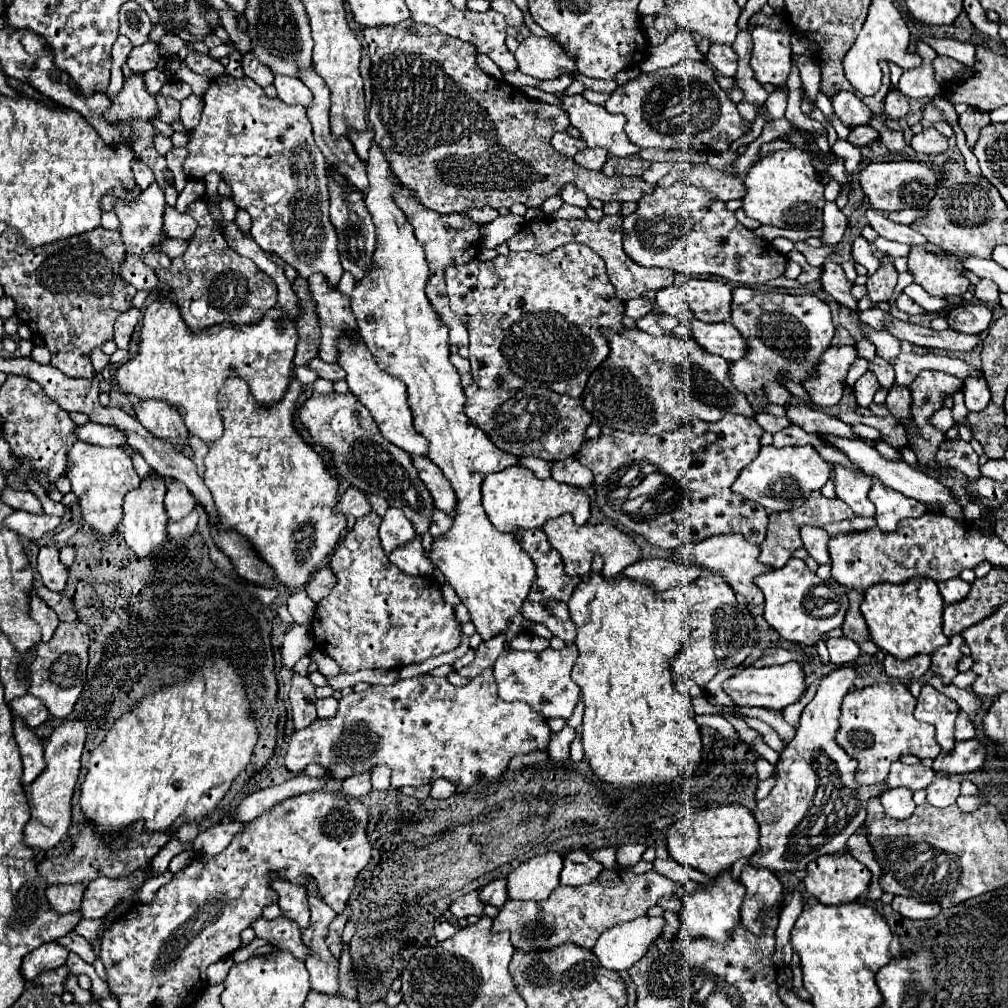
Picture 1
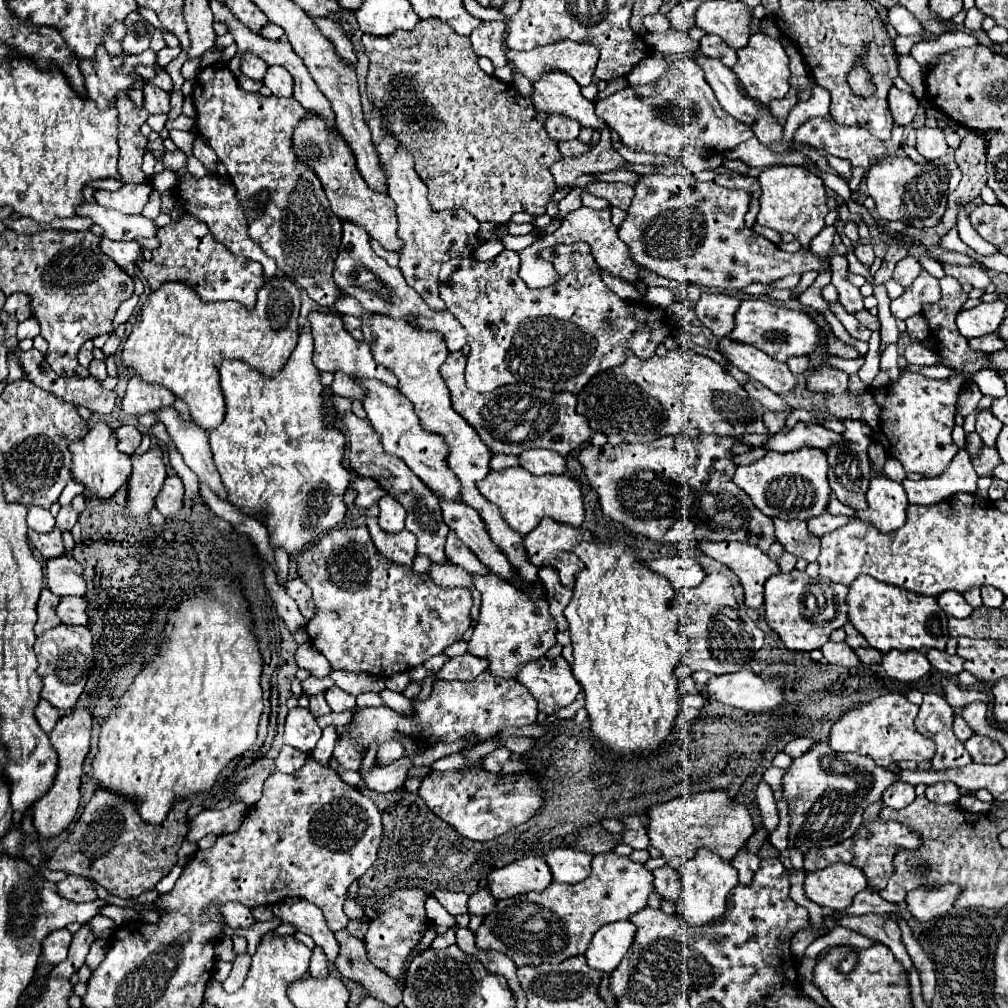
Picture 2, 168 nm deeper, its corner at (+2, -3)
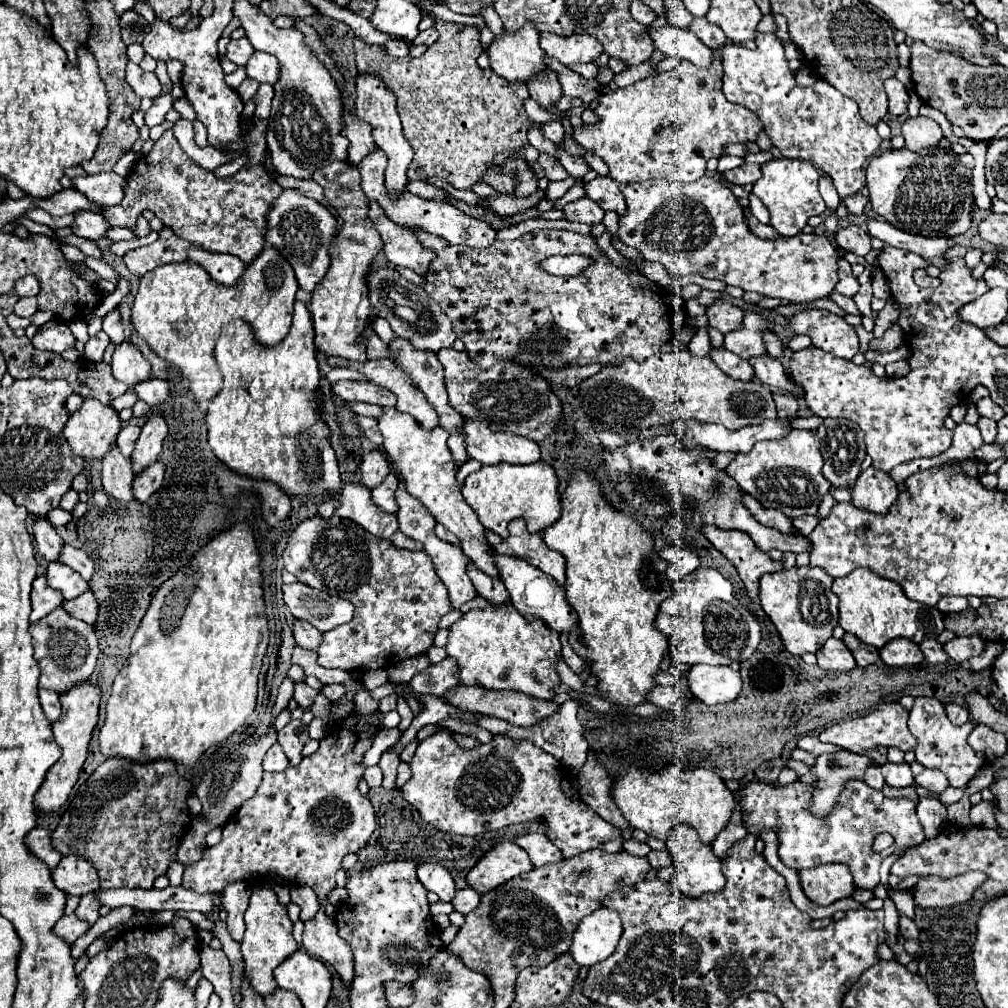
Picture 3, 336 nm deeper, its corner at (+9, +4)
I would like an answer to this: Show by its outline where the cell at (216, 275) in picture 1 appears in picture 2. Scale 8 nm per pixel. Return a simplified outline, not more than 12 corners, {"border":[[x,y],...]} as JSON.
{"border":[[191,214],[141,260],[151,290],[191,286],[203,302],[255,308],[265,278]]}

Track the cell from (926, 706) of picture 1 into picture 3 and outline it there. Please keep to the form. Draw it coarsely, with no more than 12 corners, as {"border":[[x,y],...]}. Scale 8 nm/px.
{"border":[[916,697],[908,729],[916,761],[966,789],[988,763],[938,699]]}

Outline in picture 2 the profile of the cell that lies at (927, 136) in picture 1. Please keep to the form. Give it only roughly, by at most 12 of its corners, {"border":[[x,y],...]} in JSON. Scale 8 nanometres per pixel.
{"border":[[939,128],[917,130],[917,152],[929,160],[947,154]]}

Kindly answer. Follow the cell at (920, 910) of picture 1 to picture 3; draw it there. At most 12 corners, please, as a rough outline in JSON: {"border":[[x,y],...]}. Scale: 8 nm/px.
{"border":[[988,875],[926,877],[914,887],[916,907],[966,903]]}

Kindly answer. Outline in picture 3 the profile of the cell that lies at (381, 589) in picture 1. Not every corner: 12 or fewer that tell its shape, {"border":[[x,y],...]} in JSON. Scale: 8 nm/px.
{"border":[[314,515],[282,559],[356,607],[318,663],[384,669],[450,611],[424,551]]}

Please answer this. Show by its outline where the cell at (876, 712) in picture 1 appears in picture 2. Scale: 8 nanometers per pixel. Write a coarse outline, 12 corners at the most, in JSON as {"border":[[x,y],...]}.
{"border":[[891,692],[845,712],[831,728],[835,752],[887,768],[931,760],[917,732],[919,706]]}

